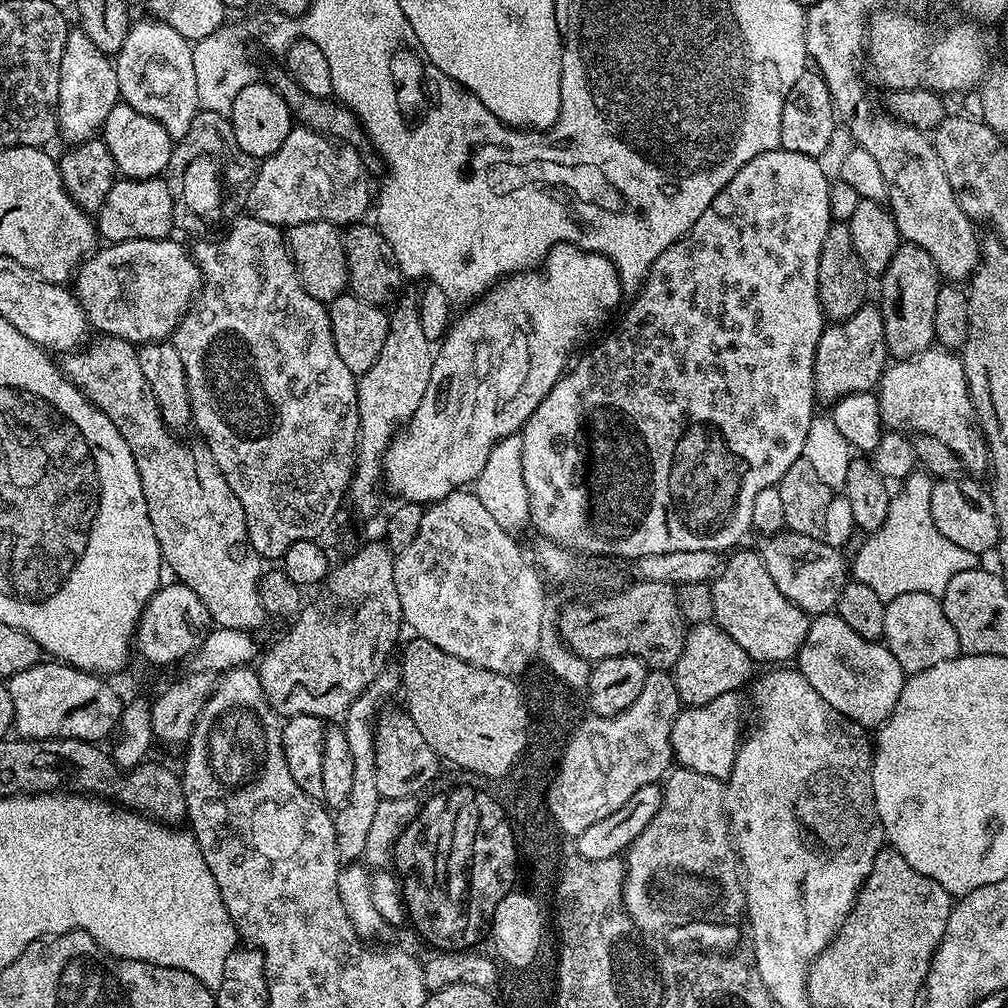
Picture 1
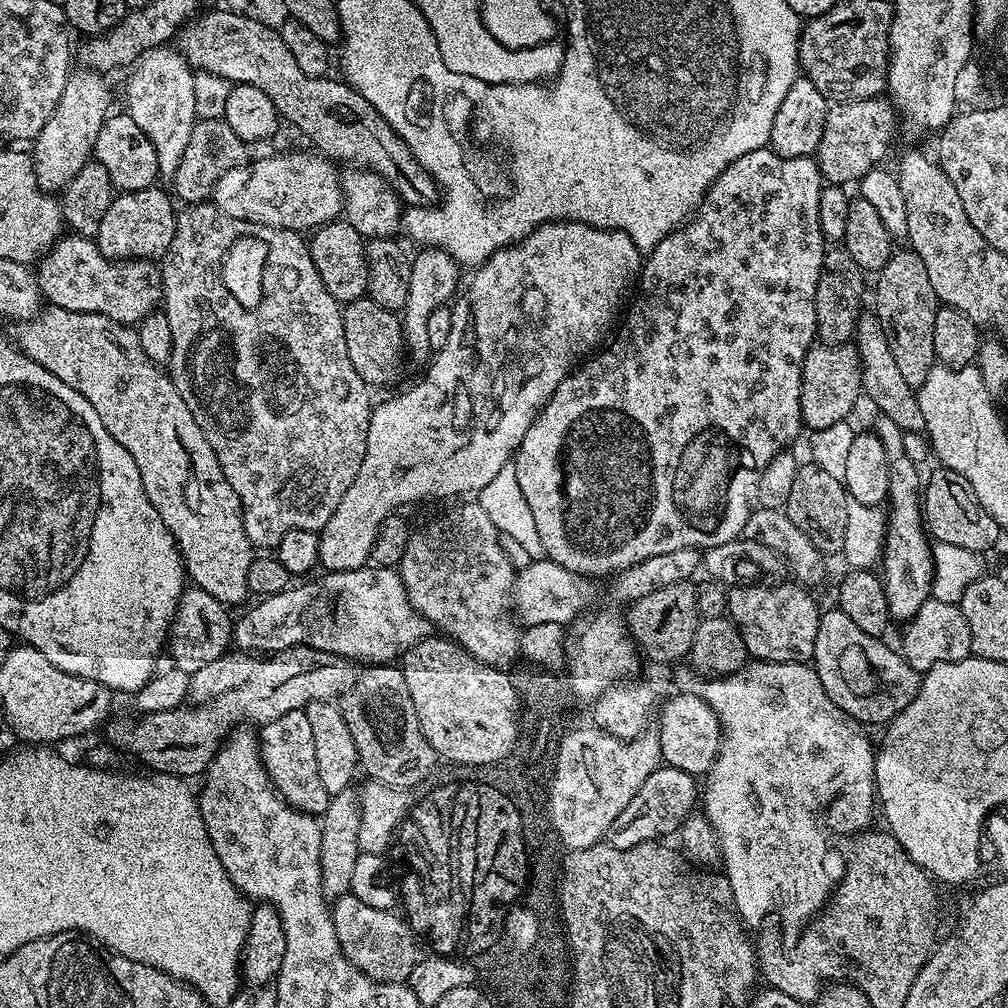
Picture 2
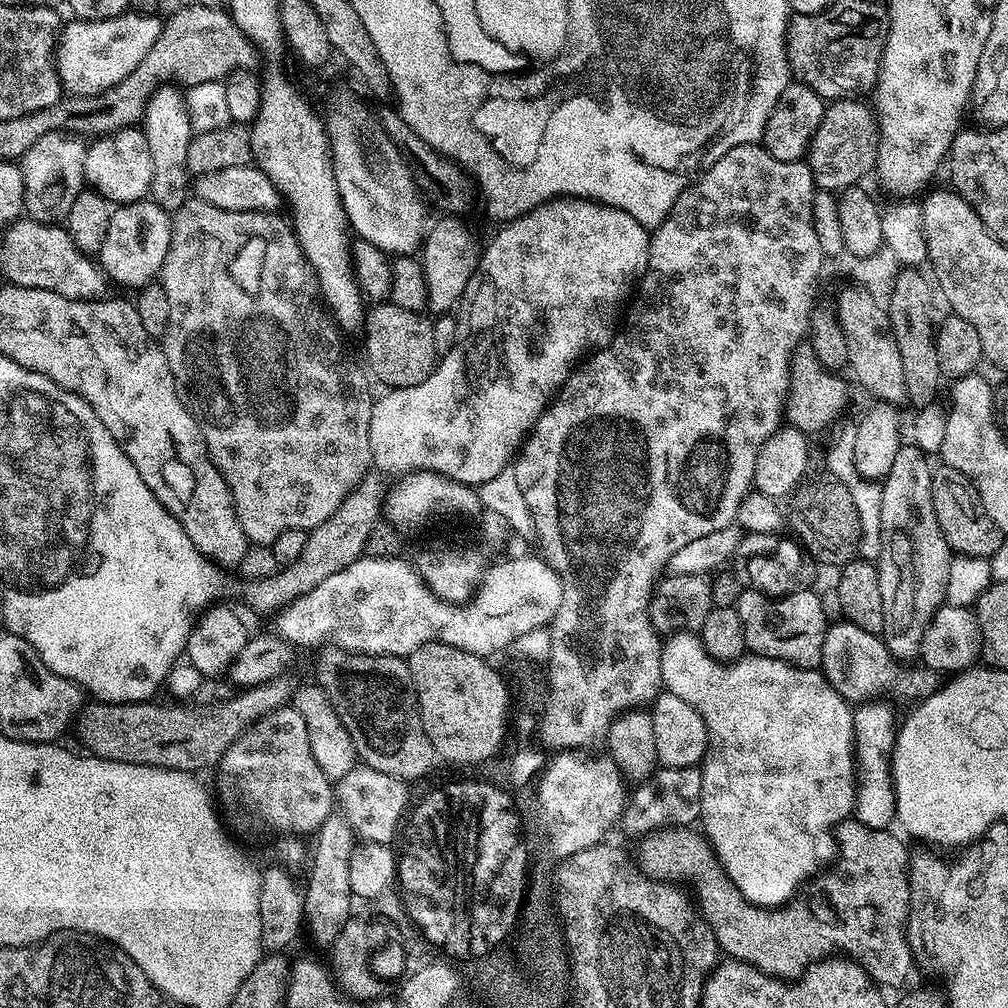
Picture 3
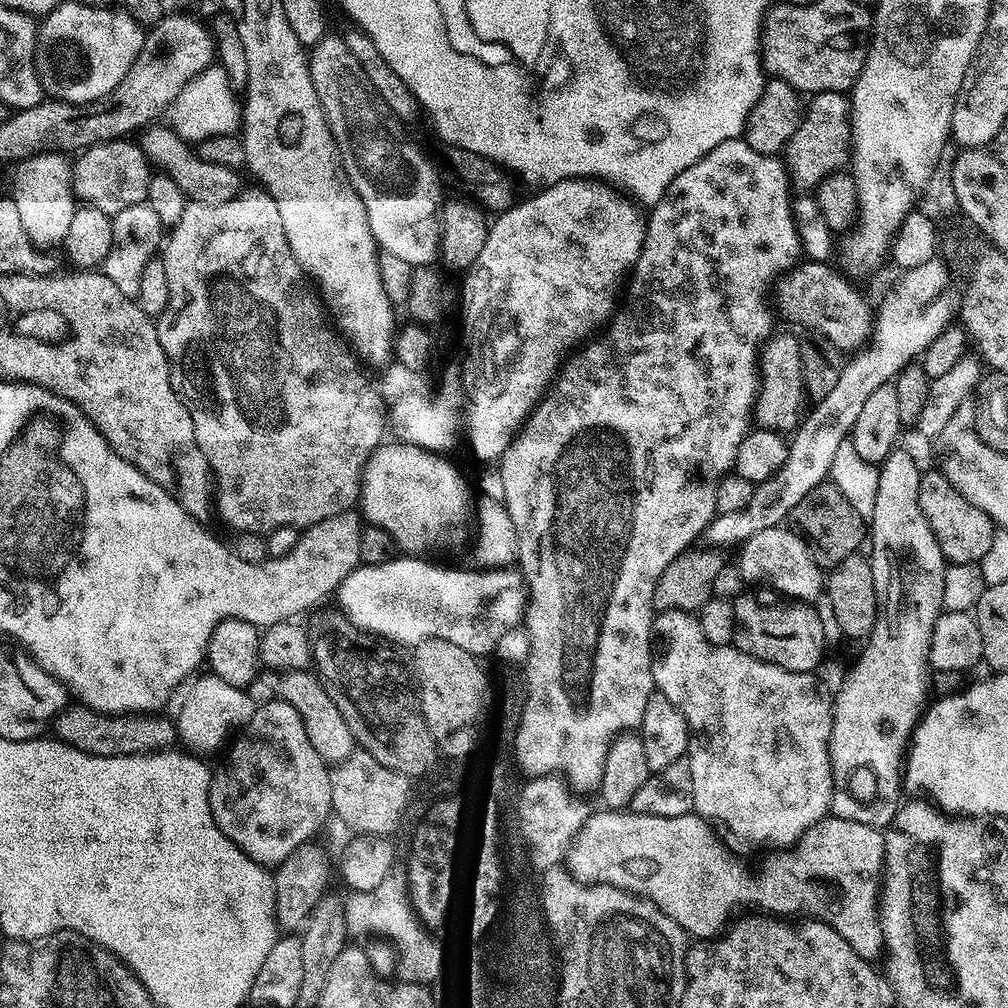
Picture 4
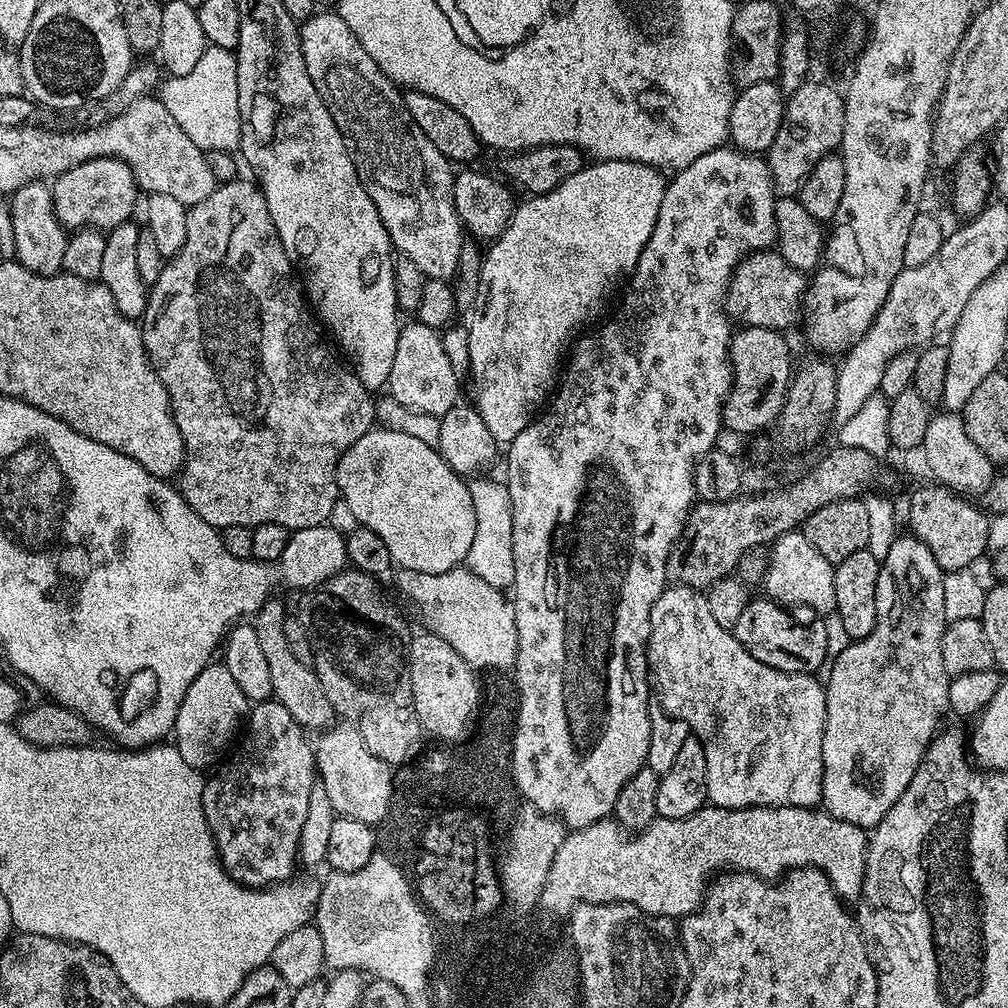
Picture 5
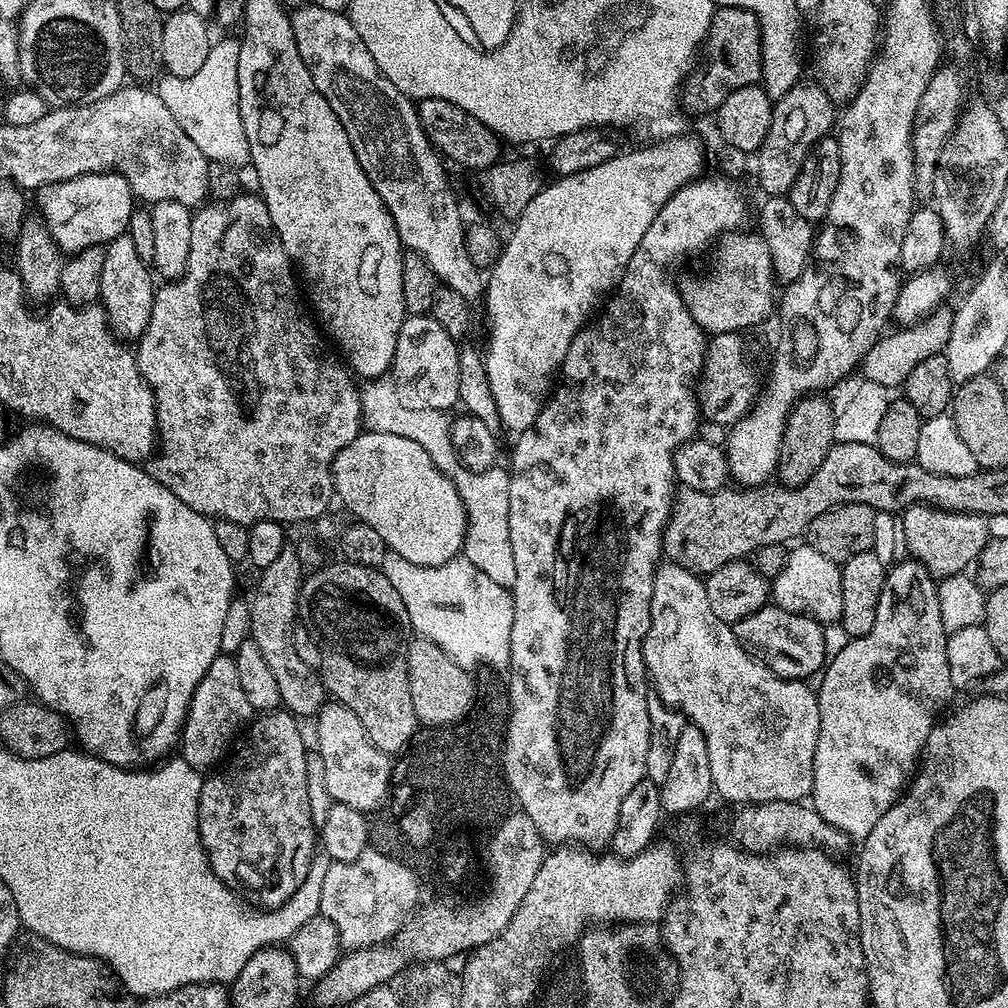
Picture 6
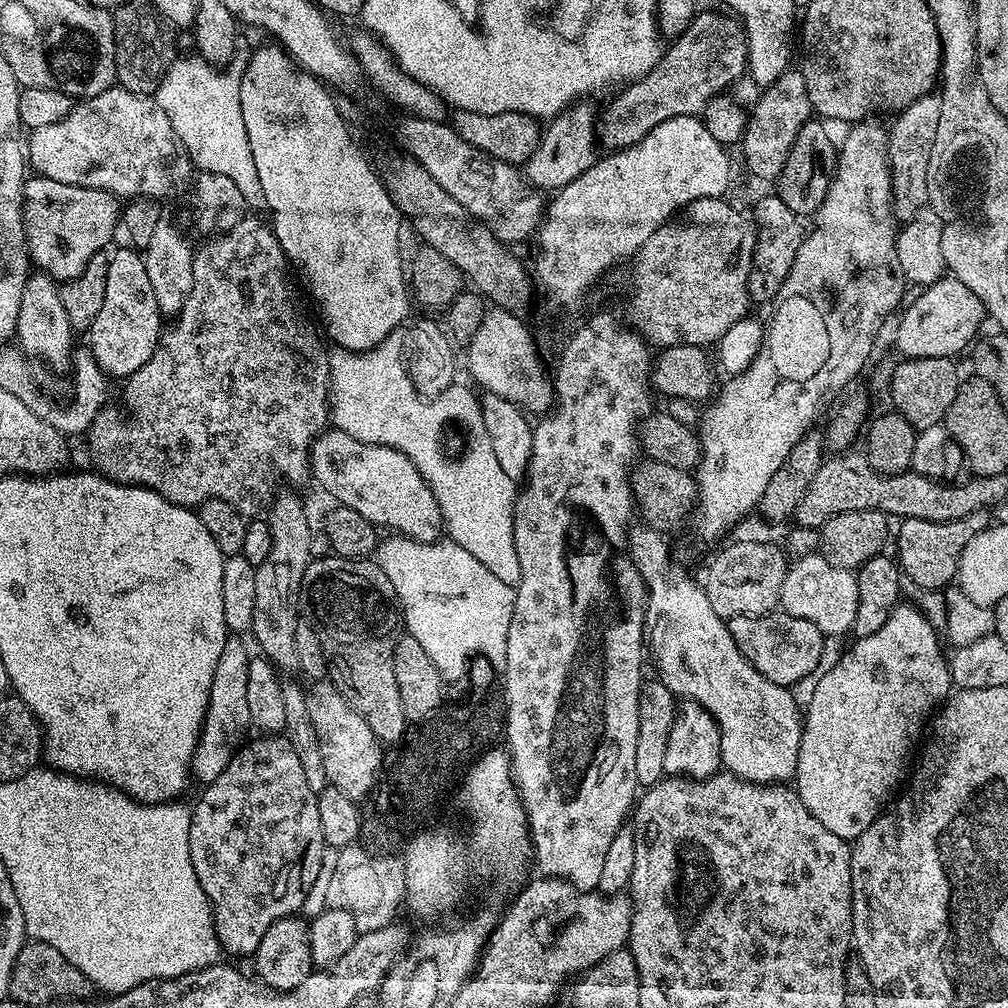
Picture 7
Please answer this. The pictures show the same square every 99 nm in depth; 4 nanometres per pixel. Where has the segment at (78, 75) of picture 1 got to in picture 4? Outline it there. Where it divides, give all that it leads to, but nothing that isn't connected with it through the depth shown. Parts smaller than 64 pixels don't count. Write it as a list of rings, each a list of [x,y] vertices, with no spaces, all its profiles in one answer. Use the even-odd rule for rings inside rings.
[[[37,152],[35,156],[27,156],[15,165],[12,172],[12,192],[10,198],[18,210],[22,230],[26,232],[32,245],[40,250],[49,250],[55,246],[63,245],[70,227],[70,221],[78,207],[78,201],[72,195],[72,164],[67,155],[58,152]]]

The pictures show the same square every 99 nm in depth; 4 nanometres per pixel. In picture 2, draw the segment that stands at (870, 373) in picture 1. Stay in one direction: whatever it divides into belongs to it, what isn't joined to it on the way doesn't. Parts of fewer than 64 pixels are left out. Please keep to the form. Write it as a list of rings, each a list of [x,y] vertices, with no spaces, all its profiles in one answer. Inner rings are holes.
[[[813,343],[802,366],[800,383],[800,415],[803,423],[813,428],[813,433],[832,428],[836,423],[849,419],[856,403],[862,400],[862,370],[860,369],[860,352],[855,343],[829,344]]]

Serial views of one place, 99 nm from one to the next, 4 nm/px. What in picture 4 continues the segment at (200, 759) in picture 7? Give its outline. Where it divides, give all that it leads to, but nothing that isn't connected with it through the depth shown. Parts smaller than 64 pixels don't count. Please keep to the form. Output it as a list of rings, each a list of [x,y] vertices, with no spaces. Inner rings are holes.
[[[211,672],[205,673],[205,676],[197,678],[195,677],[183,685],[182,690],[185,692],[180,702],[178,716],[174,718],[174,723],[177,729],[179,743],[193,755],[207,756],[206,754],[218,749],[223,744],[232,728],[238,730],[248,724],[255,712],[256,702],[253,702],[247,696],[249,694],[247,691],[232,686]]]

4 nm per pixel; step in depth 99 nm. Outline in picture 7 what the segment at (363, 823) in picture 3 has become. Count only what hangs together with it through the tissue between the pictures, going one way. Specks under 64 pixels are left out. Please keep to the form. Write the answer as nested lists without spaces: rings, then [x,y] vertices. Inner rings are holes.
[[[313,683],[306,693],[306,709],[310,712],[314,730],[320,739],[328,784],[342,790],[346,798],[357,802],[363,801],[378,784],[382,763],[381,745],[370,730],[370,726],[366,726],[366,718],[362,718],[362,714],[352,709],[350,702],[346,702],[346,698],[335,683]]]

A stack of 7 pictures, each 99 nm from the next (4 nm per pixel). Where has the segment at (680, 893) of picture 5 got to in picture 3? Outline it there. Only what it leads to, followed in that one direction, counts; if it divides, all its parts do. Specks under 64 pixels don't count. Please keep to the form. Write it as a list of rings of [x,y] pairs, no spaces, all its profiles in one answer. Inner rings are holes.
[[[855,818],[837,824],[834,837],[838,849],[838,859],[835,861],[838,871],[825,871],[811,881],[810,905],[800,899],[789,901],[774,909],[759,908],[751,904],[726,874],[712,845],[692,826],[658,828],[655,832],[648,833],[639,841],[638,868],[650,880],[671,882],[676,886],[693,884],[696,887],[695,907],[707,922],[708,931],[717,945],[723,951],[725,948],[729,957],[745,960],[746,963],[763,970],[769,976],[779,976],[780,979],[787,980],[799,979],[813,960],[823,959],[833,953],[831,951],[834,947],[841,946],[845,951],[843,953],[862,965],[877,985],[896,986],[902,983],[914,968],[912,951],[909,949],[905,930],[909,902],[910,852],[904,849],[903,842],[892,833],[892,830],[871,828]]]

